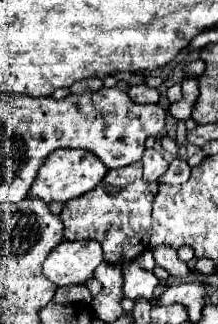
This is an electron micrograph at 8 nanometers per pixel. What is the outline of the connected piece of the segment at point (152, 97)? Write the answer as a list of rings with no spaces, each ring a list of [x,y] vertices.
[[[131,86],[127,94],[137,104],[155,104],[159,100],[159,92],[149,86]]]

